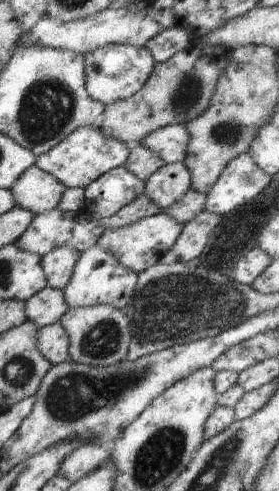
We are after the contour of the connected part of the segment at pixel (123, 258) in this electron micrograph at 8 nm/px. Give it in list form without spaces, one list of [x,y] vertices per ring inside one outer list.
[[[159,213],[133,225],[121,227],[121,229],[104,229],[101,237],[99,237],[99,245],[105,247],[107,251],[113,251],[113,255],[117,255],[117,261],[121,261],[123,267],[135,271],[135,274],[142,273],[145,269],[155,266],[157,263],[167,261],[167,253],[171,251],[173,245],[177,242],[179,235],[183,231],[184,224],[179,223],[177,219],[169,217],[167,213]]]

